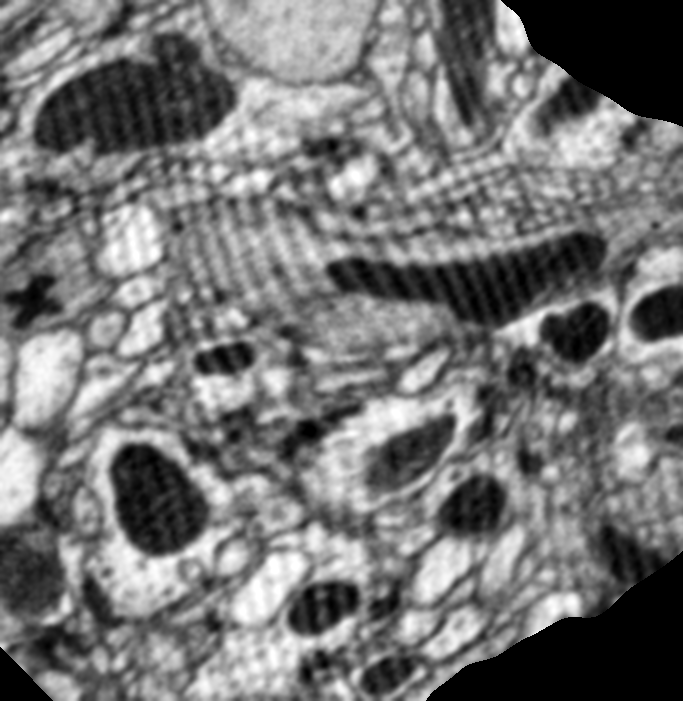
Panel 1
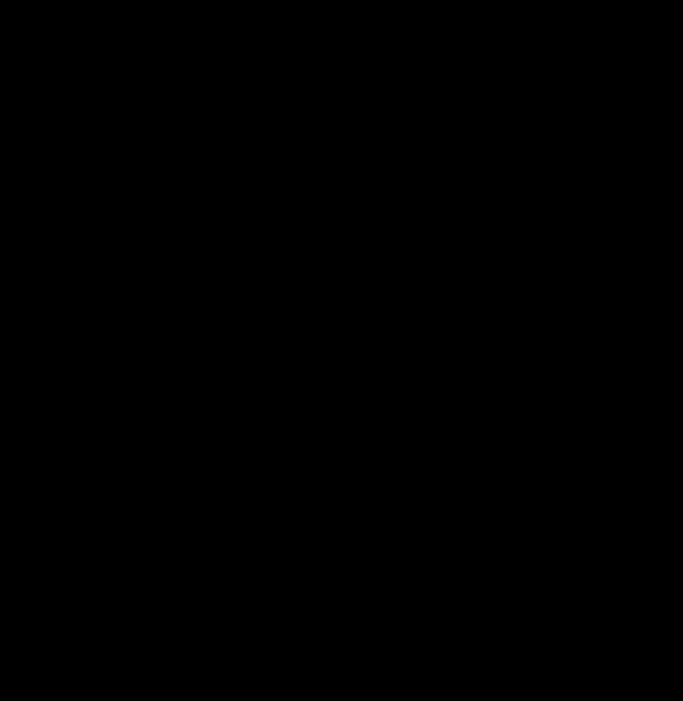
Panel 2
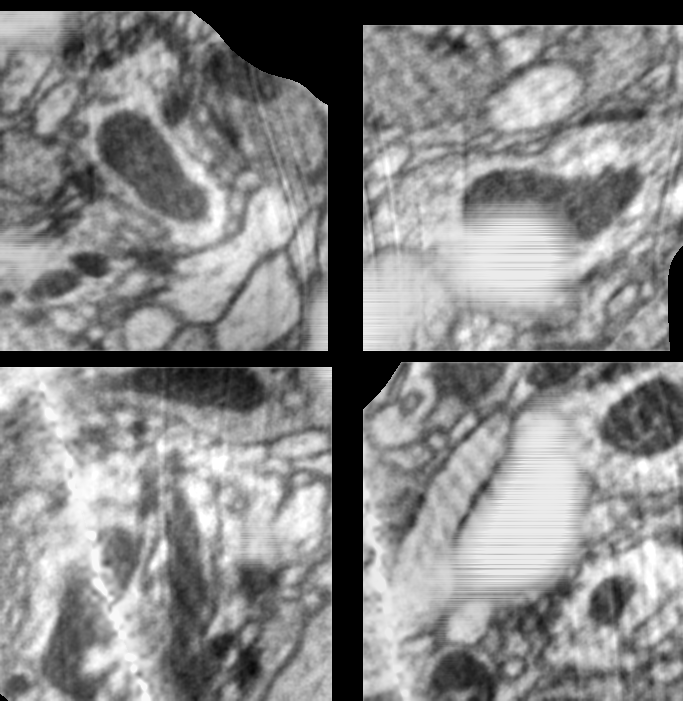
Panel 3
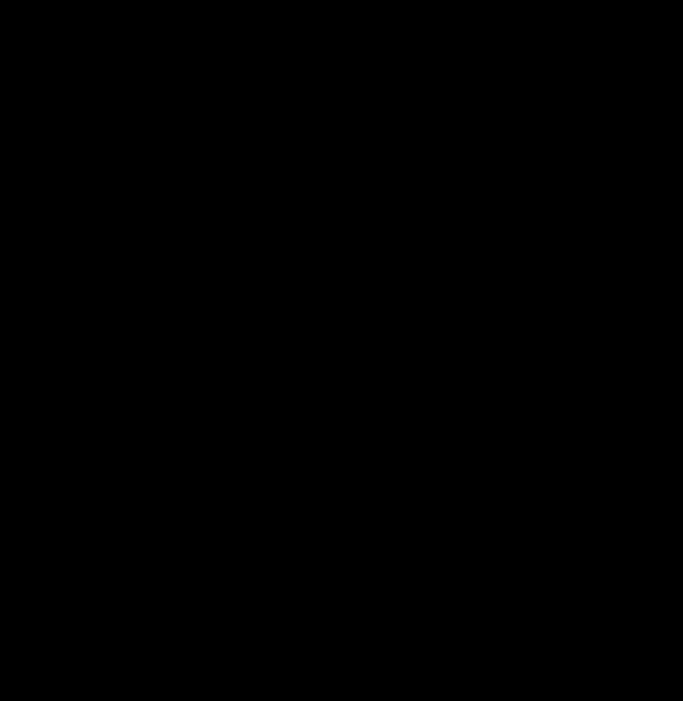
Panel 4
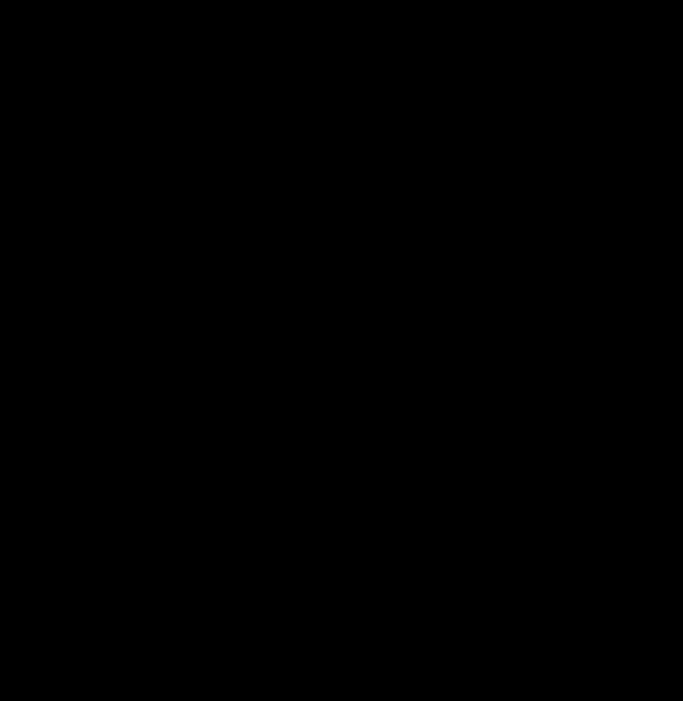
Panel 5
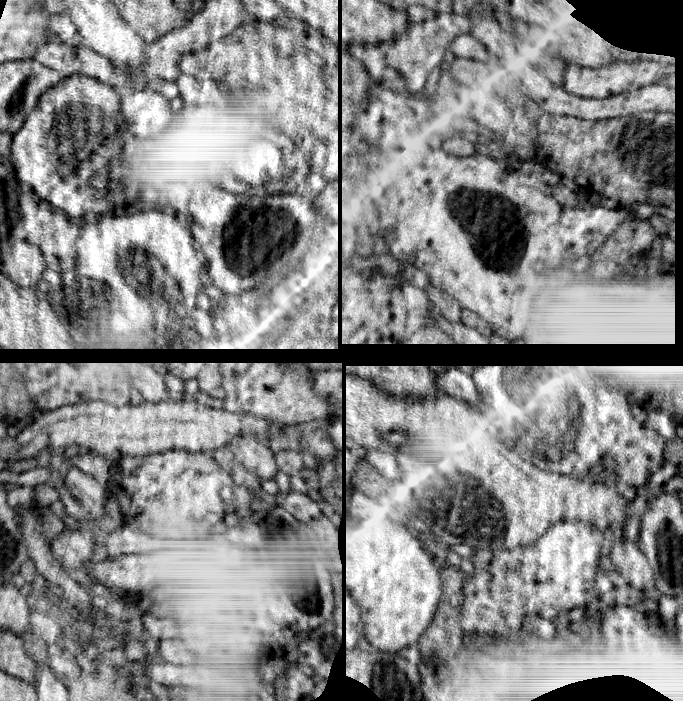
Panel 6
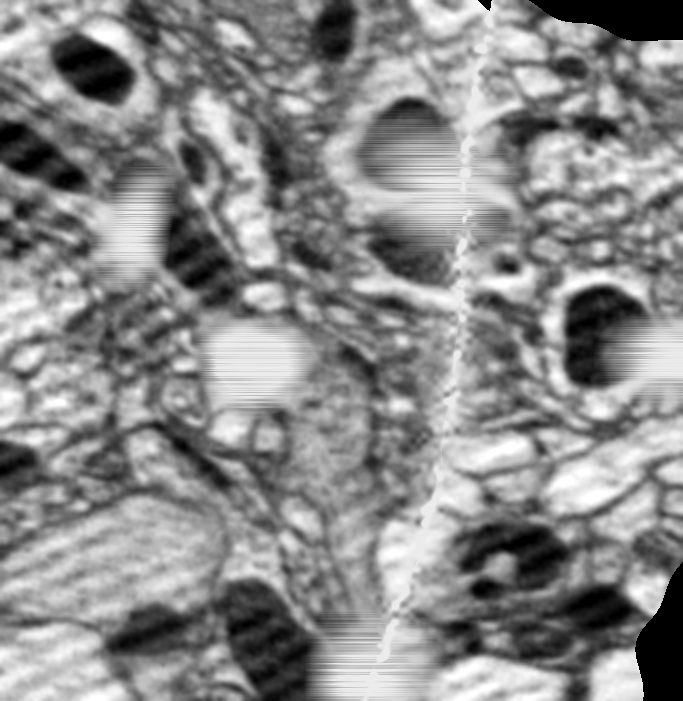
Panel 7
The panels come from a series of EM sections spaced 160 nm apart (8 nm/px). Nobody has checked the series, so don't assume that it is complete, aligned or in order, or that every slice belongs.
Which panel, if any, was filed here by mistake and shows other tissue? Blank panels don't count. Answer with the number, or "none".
6

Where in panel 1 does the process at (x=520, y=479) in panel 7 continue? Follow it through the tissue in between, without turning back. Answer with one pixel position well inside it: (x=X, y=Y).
(x=105, y=326)

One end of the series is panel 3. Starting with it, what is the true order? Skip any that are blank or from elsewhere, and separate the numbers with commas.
3, 1, 7

